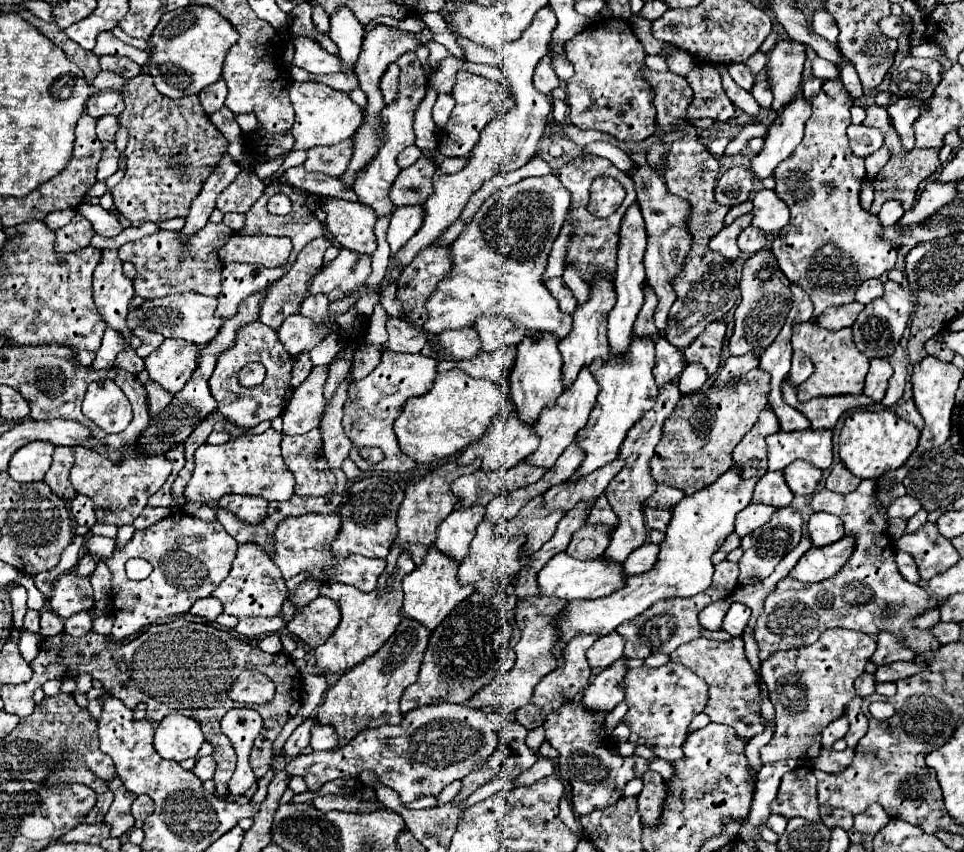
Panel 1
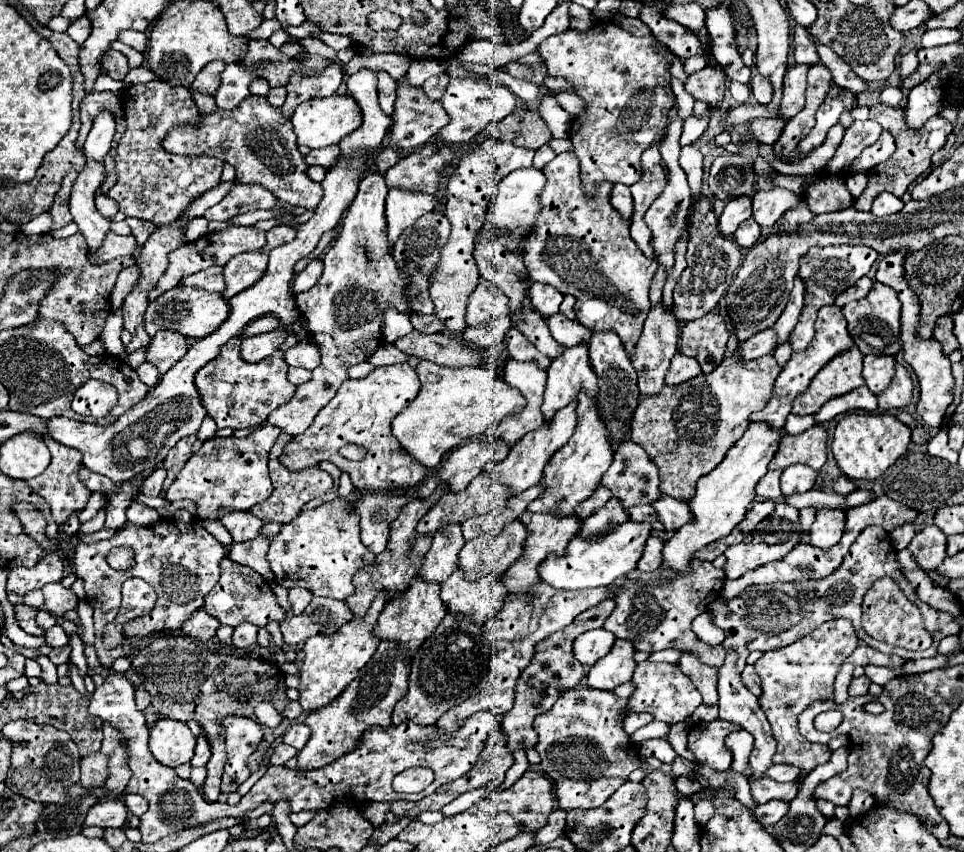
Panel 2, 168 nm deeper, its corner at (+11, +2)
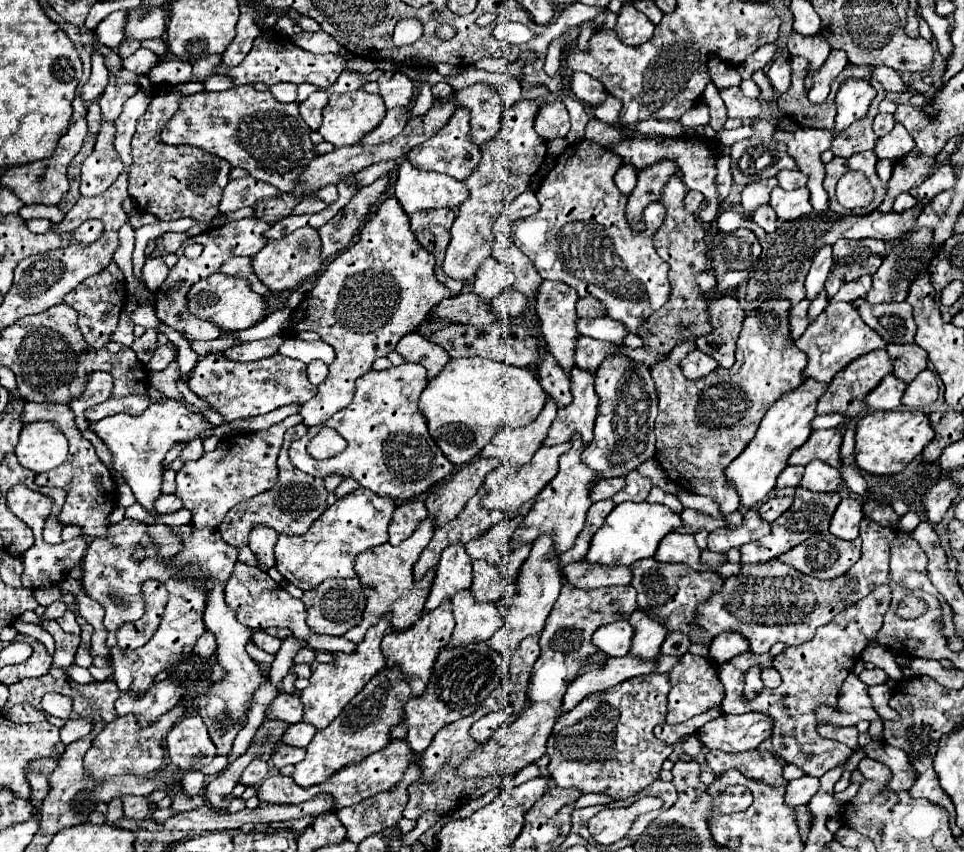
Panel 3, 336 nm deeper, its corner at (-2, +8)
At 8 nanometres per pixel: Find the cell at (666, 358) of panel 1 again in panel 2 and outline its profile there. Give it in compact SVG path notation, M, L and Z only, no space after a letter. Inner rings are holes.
M572 150L558 154L542 168L542 172L546 174L546 186L542 188L540 194L542 210L534 220L534 230L530 230L530 238L526 238L526 250L522 250L522 260L528 268L528 276L534 282L554 286L562 294L572 294L576 298L576 316L580 324L596 332L618 334L626 352L632 352L642 334L642 326L650 310L648 286L658 266L656 262L648 260L630 238L632 220L622 218L618 210L610 206L612 182L598 182L596 194L586 196L586 192L582 192L582 182L580 182L580 162Z

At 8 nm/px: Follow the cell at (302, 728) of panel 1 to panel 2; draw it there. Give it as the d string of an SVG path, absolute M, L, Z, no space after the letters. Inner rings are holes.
M278 744L276 748L274 748L274 752L270 754L270 764L272 766L282 766L282 764L286 764L290 758L294 758L296 756L296 750L292 748L292 746L288 746L288 744Z

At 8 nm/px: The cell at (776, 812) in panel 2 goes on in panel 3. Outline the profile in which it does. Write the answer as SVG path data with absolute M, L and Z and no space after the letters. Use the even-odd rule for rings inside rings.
M803 776L803 778L791 780L787 784L787 790L785 790L783 798L785 798L785 804L789 808L797 808L797 806L807 804L807 800L811 800L817 790L819 790L819 778Z

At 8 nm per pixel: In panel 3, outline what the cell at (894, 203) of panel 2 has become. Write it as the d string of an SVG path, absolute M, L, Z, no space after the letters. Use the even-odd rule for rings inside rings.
M903 192L903 194L899 194L899 196L895 198L893 210L895 210L895 212L903 212L903 210L907 210L907 208L913 208L915 204L917 204L917 200L915 200L911 194Z

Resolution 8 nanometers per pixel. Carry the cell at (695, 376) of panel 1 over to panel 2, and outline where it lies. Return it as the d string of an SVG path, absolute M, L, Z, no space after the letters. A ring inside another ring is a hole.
M678 352L670 362L670 368L666 374L666 384L682 384L698 374L702 374L700 364L694 358L688 358L688 356Z

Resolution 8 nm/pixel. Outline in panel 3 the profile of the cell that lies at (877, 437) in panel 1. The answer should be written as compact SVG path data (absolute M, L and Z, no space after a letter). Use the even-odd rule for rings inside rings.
M891 410L891 412L871 412L857 422L855 434L855 462L857 466L875 476L887 476L901 472L917 454L923 452L925 444L933 440L933 428L925 412L915 410Z

